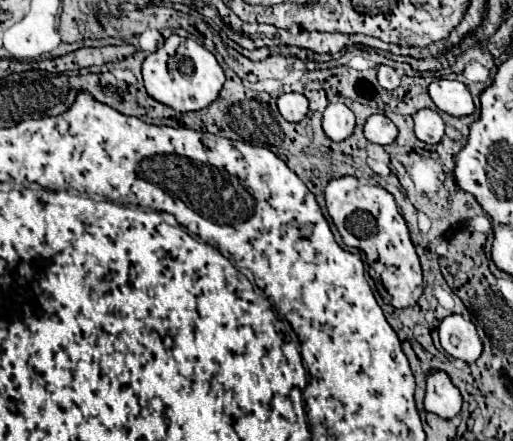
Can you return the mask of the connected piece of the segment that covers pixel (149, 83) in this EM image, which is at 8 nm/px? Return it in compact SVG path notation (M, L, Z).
M178 34L168 36L156 52L146 56L142 64L142 76L148 94L178 112L194 112L206 108L210 102L216 100L224 84L224 72L214 54L208 52L202 44Z

